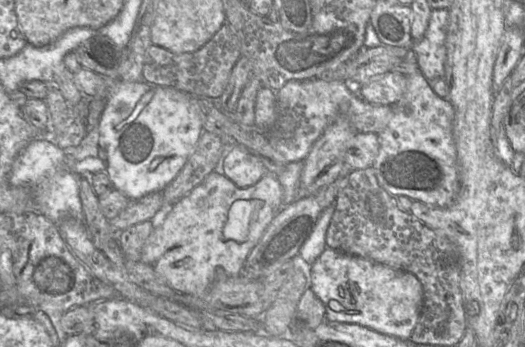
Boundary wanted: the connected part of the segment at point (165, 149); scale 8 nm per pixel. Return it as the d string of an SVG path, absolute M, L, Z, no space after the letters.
M86 68L72 73L84 98L93 98L106 88L108 100L97 126L89 132L86 131L78 146L66 151L68 169L78 176L107 173L114 189L130 200L139 199L155 191L163 191L183 168L204 131L196 111L197 96L175 88L153 85L143 79L133 82L111 82L107 77Z

